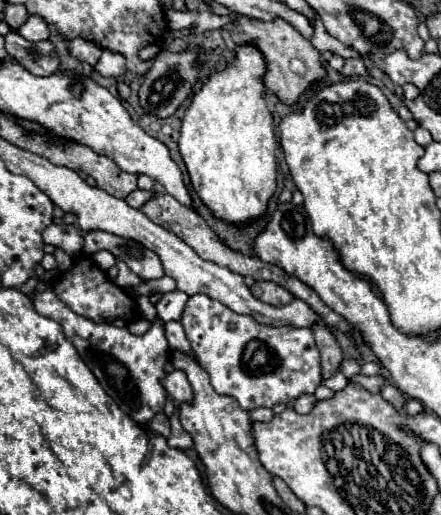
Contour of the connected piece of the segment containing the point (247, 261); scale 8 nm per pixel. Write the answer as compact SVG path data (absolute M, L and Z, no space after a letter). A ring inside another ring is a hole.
M156 195L152 201L148 201L148 203L142 207L142 211L144 211L154 223L158 223L160 227L172 231L172 233L174 233L176 237L180 237L186 245L190 245L202 259L212 261L212 263L216 263L216 265L222 265L222 267L226 267L226 269L230 269L232 273L238 273L238 275L242 275L242 277L248 275L248 277L254 277L256 281L272 281L272 283L276 283L276 285L288 289L294 297L306 301L328 325L334 325L334 327L338 327L338 329L344 331L344 333L348 331L356 341L360 341L360 335L356 335L356 333L350 329L350 325L348 325L340 315L332 313L332 309L328 309L328 307L320 301L320 297L316 297L316 293L314 293L312 289L308 289L308 285L304 285L302 281L296 281L294 277L288 277L288 273L284 273L280 267L268 265L268 263L260 261L258 257L244 257L242 253L230 251L228 247L224 247L224 245L218 241L218 237L212 233L212 229L204 223L204 219L202 219L196 211L192 211L190 207L178 203L174 197L170 197L170 195Z

